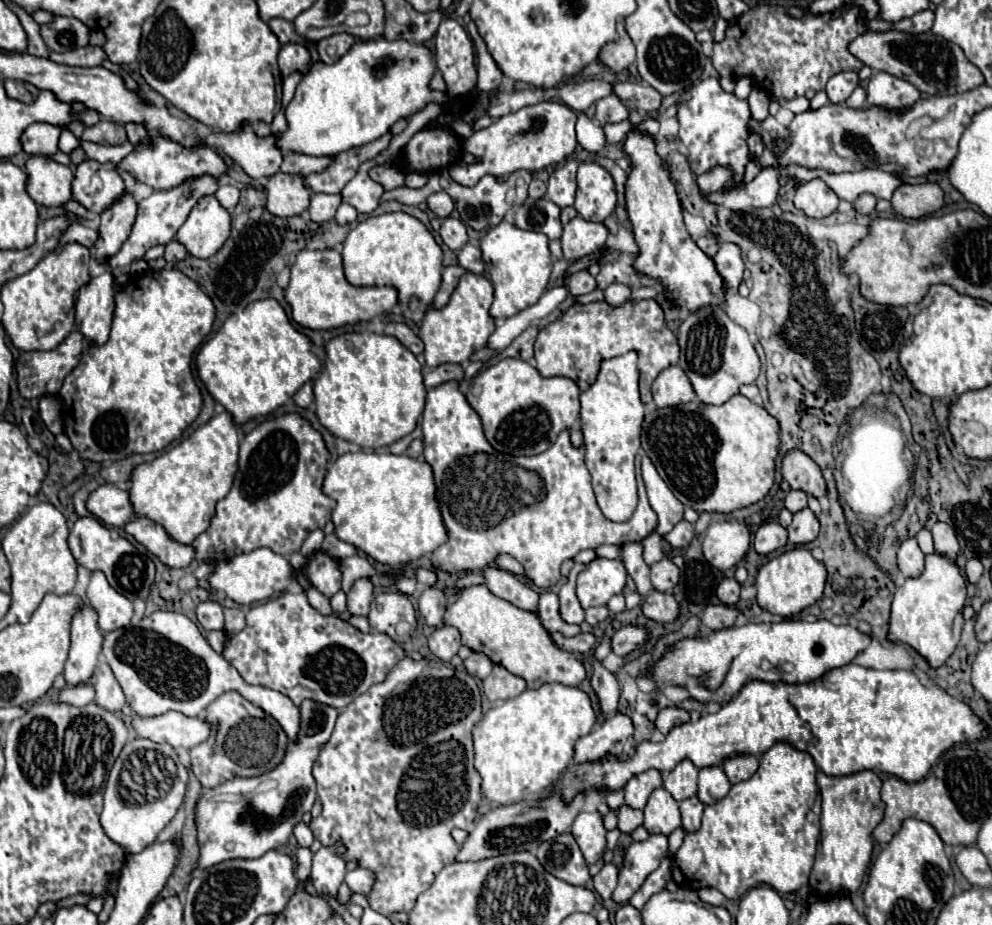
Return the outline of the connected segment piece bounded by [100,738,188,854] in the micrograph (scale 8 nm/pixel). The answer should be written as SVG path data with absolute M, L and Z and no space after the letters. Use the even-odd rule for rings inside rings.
M136 738L136 740L134 740L132 744L128 744L128 746L124 748L124 752L118 756L118 760L116 760L116 764L112 766L112 770L110 770L110 774L108 774L108 780L106 780L104 804L102 816L100 816L100 822L102 822L102 828L104 828L106 836L108 836L110 840L114 840L116 844L124 846L126 852L132 852L132 854L144 850L146 846L150 846L150 844L156 840L156 836L164 830L164 826L174 818L178 806L182 804L182 800L184 800L184 792L186 792L186 782L188 782L188 772L186 772L186 768L180 764L176 752L174 752L170 746L166 746L166 744L154 744L154 742L150 742L150 740ZM140 748L158 750L158 752L162 752L162 754L166 754L166 756L172 756L172 760L174 760L176 766L178 766L178 772L176 772L176 776L174 776L174 780L172 780L168 792L162 794L160 798L156 798L156 800L152 800L152 802L146 802L146 804L136 804L136 802L134 802L134 804L128 804L128 802L120 796L120 792L118 792L120 770L122 770L122 764L126 762L126 756L128 756L130 752L140 750Z

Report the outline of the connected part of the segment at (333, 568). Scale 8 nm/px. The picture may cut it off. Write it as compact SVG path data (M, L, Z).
M316 552L312 558L308 558L308 564L304 566L304 572L310 580L310 584L322 592L326 598L332 598L340 590L340 568L338 560L332 558L326 552Z

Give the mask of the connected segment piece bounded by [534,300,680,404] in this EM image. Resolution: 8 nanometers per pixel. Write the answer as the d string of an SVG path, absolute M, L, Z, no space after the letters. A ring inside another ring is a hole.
M630 300L620 308L610 308L606 302L592 304L574 304L558 320L540 330L536 338L536 370L544 376L566 376L578 384L580 390L588 390L598 376L600 362L604 358L620 356L630 350L638 352L640 368L640 394L642 402L650 404L652 394L650 386L656 376L678 364L680 348L676 336L666 328L662 308L656 300L642 300L632 304Z

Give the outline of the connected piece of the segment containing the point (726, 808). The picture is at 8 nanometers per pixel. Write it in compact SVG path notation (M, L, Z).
M776 742L768 748L760 756L756 774L734 784L716 804L706 806L700 828L684 836L682 846L672 856L674 882L690 890L712 886L732 900L758 884L768 884L782 894L808 884L818 832L816 828L804 832L804 822L810 802L818 796L816 772L808 752L796 750L788 742Z

